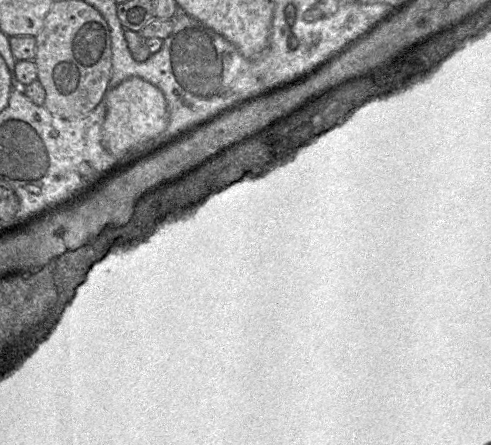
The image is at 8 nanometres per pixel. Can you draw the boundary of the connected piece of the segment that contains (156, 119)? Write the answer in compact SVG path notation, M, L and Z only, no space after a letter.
M132 76L105 94L106 117L102 131L103 146L115 157L123 157L136 146L155 138L167 124L167 101L164 93L152 83Z

